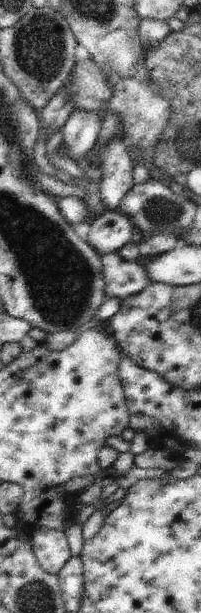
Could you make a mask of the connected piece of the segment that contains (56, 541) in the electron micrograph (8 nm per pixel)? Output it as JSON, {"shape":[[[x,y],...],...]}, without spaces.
{"shape":[[[34,531],[30,533],[32,553],[40,569],[48,575],[58,575],[60,569],[72,557],[68,547],[68,537],[64,531]]]}

